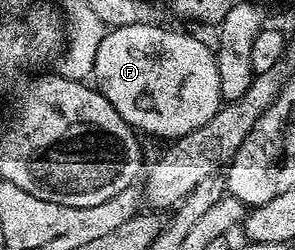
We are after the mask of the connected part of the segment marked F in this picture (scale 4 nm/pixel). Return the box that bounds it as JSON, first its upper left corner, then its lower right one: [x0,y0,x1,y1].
[94,24,220,142]

